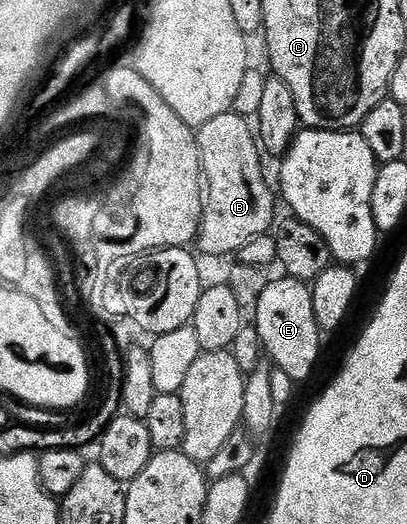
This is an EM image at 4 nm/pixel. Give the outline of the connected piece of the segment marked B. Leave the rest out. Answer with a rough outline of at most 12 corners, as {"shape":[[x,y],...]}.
{"shape":[[248,118],[197,129],[197,246],[239,254],[271,233],[275,197]]}

